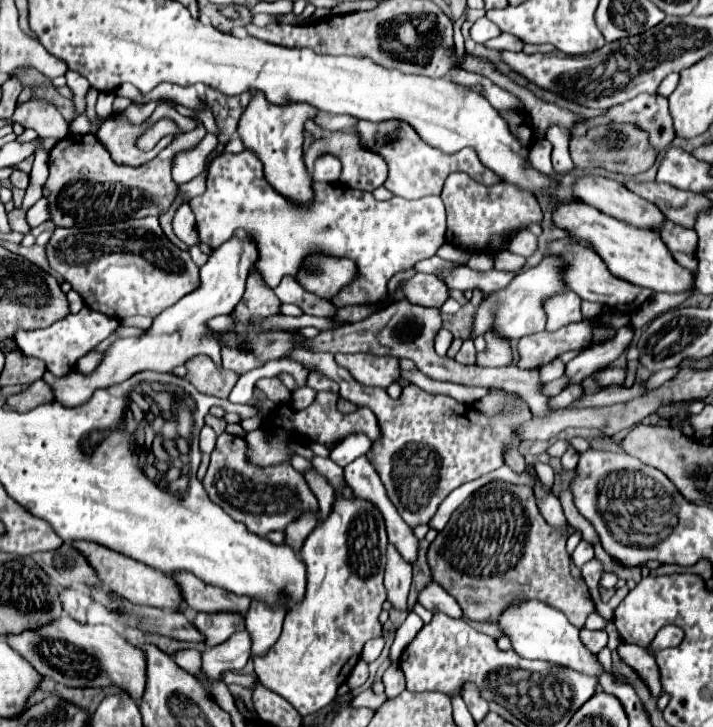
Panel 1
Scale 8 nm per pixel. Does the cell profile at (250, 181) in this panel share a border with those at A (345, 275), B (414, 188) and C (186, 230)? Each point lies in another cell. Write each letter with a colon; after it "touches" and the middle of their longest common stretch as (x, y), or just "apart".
A: touches (333, 257)
B: touches (417, 198)
C: touches (195, 220)

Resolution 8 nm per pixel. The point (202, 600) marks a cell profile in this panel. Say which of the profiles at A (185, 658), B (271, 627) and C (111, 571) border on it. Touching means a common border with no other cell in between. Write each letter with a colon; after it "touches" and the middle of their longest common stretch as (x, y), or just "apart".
A: apart
B: touches (248, 608)
C: touches (177, 587)

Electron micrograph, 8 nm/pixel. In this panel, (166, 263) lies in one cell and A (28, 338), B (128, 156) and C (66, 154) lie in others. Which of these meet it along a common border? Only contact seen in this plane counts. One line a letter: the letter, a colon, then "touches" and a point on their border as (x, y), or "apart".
A: touches (101, 312)
B: apart
C: touches (107, 223)

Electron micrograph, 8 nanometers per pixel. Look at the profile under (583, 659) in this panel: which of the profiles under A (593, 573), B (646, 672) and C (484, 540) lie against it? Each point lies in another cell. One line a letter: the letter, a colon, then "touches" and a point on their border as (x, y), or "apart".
A: apart
B: apart
C: touches (542, 602)

